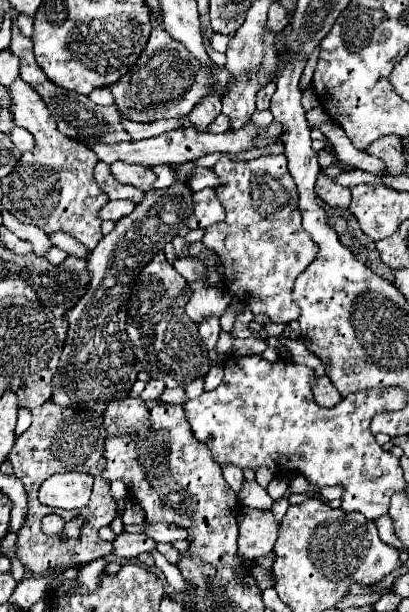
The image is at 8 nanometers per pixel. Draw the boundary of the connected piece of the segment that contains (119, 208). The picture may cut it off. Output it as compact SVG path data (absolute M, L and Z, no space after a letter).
M114 200L114 202L108 202L108 204L98 212L98 218L118 222L118 220L124 218L126 214L130 214L132 210L134 210L134 204L132 204L130 200Z

